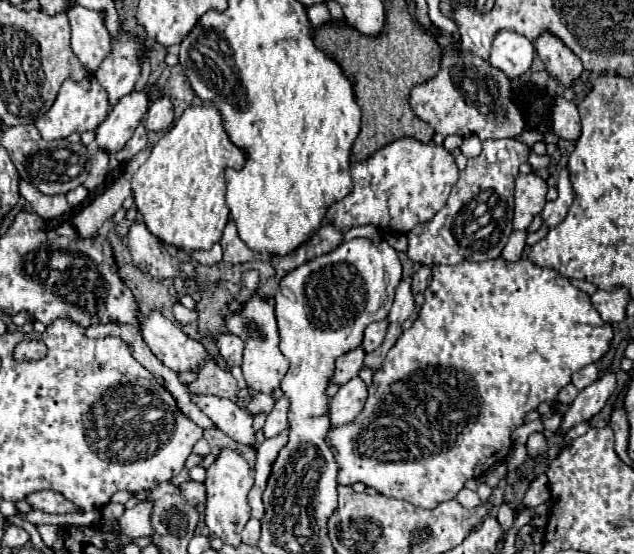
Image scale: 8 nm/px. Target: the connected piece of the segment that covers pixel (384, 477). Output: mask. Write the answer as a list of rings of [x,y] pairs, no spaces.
[[[497,258],[487,262],[461,262],[455,266],[433,266],[433,280],[425,290],[425,302],[421,306],[419,318],[409,330],[401,334],[401,338],[385,356],[379,370],[375,370],[363,412],[353,422],[333,428],[327,434],[335,460],[339,464],[339,484],[363,482],[385,496],[411,502],[417,508],[435,508],[437,504],[455,498],[455,494],[465,486],[469,478],[479,478],[493,464],[503,462],[507,458],[511,450],[511,432],[523,424],[525,414],[529,410],[535,410],[541,402],[553,404],[557,392],[571,382],[571,374],[591,362],[599,362],[607,354],[611,340],[613,328],[611,324],[603,322],[597,310],[591,306],[589,294],[571,286],[571,282],[559,272],[535,266],[527,258],[521,258],[519,262],[505,262],[503,258]]]

